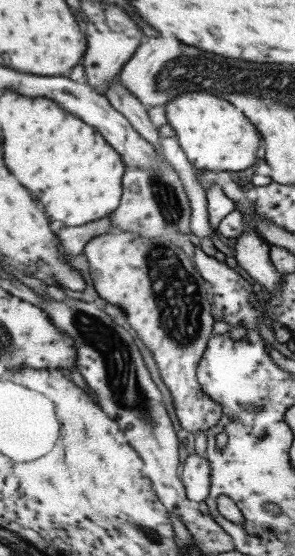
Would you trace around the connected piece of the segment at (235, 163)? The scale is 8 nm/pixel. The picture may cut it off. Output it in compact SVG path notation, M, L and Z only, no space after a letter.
M181 93L173 96L169 103L165 104L167 122L175 130L176 140L185 152L187 159L199 170L215 172L240 172L251 167L261 159L262 141L261 134L251 121L237 110L229 101L216 95L203 93Z

